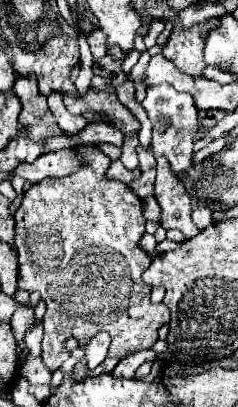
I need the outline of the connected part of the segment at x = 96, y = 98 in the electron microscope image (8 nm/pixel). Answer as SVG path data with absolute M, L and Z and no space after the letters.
M90 87L86 91L86 95L76 95L76 97L62 95L62 99L64 99L66 109L72 115L82 115L86 111L94 111L94 113L106 115L116 127L126 129L124 133L140 129L140 123L134 119L134 115L118 101L116 93L110 93L108 89L98 91L98 89Z

